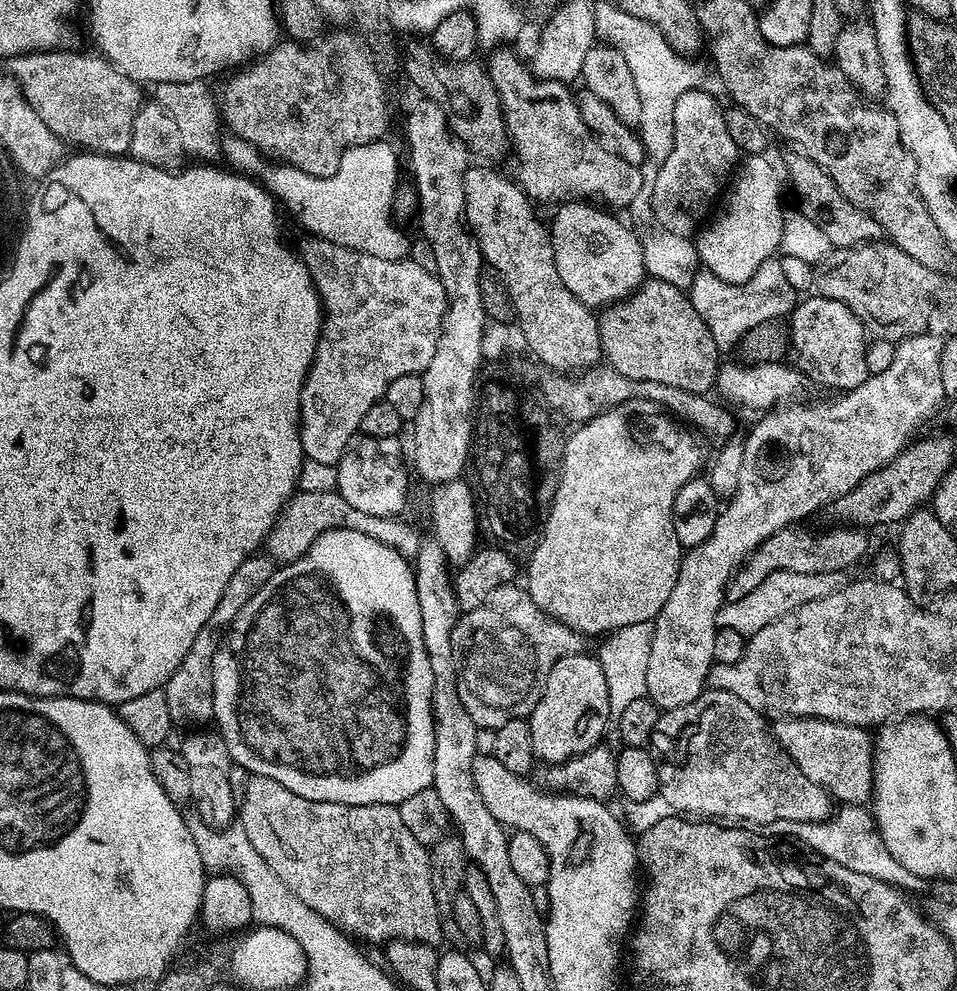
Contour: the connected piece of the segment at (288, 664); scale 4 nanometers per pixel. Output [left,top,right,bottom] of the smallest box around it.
[243,528,436,775]

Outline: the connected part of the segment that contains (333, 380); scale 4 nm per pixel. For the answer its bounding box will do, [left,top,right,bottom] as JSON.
[300,235,444,466]

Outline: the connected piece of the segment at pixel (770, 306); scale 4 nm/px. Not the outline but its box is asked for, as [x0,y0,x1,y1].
[690,258,796,349]

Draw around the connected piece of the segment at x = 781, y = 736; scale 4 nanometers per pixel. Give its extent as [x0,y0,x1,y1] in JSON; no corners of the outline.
[772,716,874,805]

